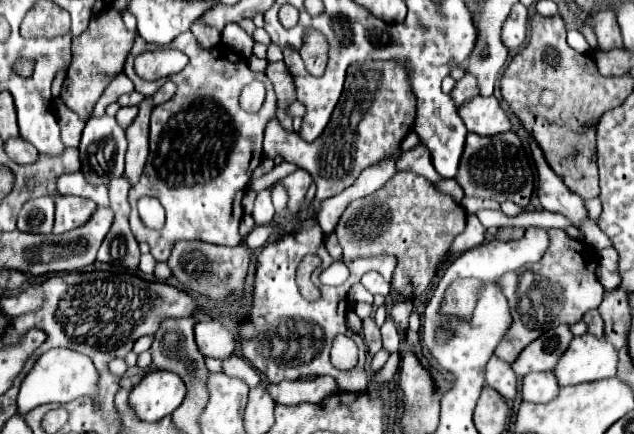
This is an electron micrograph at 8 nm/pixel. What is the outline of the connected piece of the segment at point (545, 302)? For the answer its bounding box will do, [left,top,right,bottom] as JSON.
[495,229,605,363]

